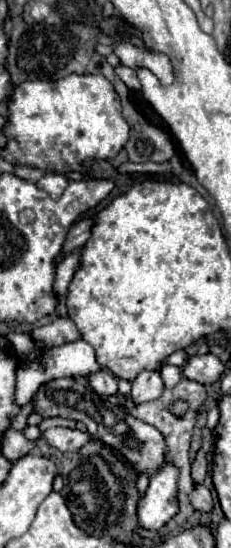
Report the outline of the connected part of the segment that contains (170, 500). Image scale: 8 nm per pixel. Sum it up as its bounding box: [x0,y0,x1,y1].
[137,462,179,530]

